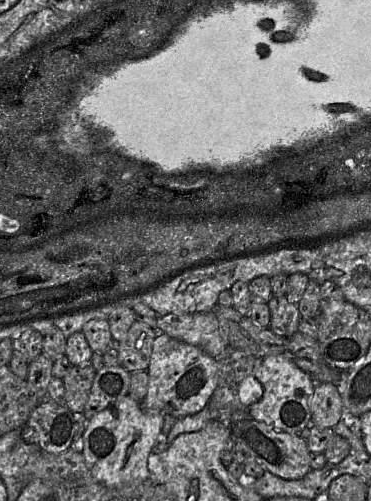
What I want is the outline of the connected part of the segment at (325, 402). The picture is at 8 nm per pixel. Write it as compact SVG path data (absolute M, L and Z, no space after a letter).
M316 383L311 399L312 425L334 428L342 418L340 388L334 383Z

